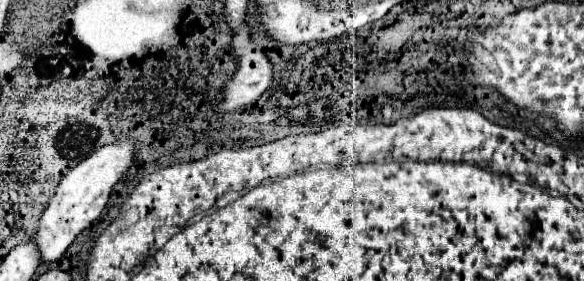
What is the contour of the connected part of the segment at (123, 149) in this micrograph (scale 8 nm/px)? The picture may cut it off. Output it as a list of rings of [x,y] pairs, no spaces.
[[[123,139],[117,143],[105,145],[61,177],[61,181],[55,189],[55,195],[51,197],[49,205],[45,207],[45,211],[41,215],[37,233],[33,235],[37,249],[39,249],[41,263],[49,265],[49,263],[59,261],[63,257],[63,253],[67,251],[67,247],[73,243],[73,239],[101,215],[101,211],[105,209],[105,205],[109,201],[113,185],[127,173],[127,169],[133,163],[133,159],[131,159],[133,149],[135,149],[135,143],[131,139]]]

